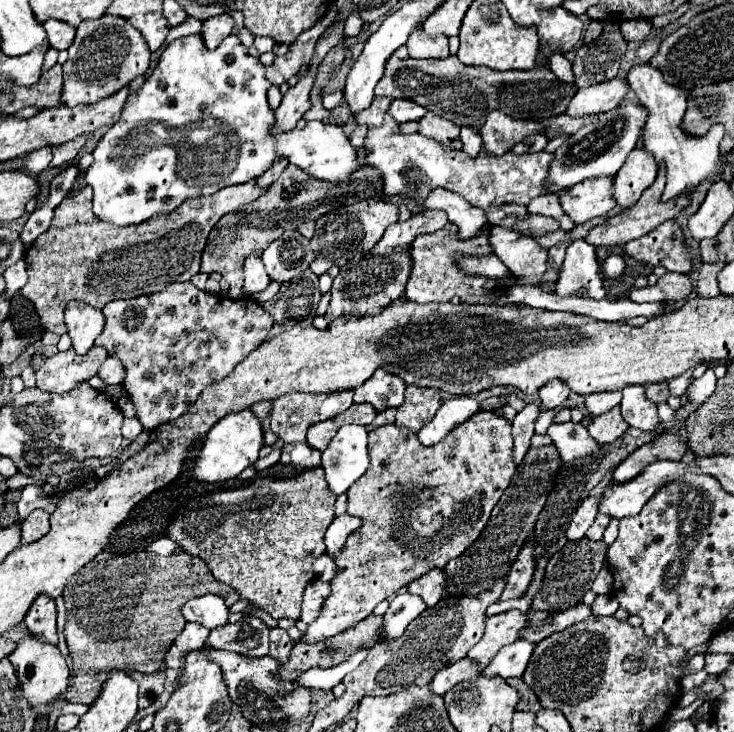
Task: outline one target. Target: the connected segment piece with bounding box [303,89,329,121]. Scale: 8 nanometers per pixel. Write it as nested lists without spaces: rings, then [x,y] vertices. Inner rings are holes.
[[[313,89],[311,91],[311,109],[303,115],[305,121],[313,121],[313,119],[327,119],[329,117],[329,111],[323,107],[321,103],[321,97],[319,97],[319,89]]]

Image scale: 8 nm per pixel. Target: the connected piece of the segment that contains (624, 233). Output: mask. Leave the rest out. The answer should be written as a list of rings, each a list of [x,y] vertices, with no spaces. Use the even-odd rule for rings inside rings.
[[[659,169],[659,175],[655,179],[655,183],[643,191],[641,199],[627,211],[627,213],[619,213],[611,219],[607,219],[603,225],[597,225],[593,229],[589,229],[589,233],[585,235],[585,241],[589,241],[591,245],[601,245],[601,247],[613,247],[613,245],[625,245],[631,239],[637,239],[649,231],[653,231],[657,225],[661,225],[667,219],[673,219],[687,203],[689,203],[689,193],[687,197],[675,197],[675,201],[661,201],[661,193],[663,193],[663,185],[665,185],[665,177],[663,177],[663,169]]]

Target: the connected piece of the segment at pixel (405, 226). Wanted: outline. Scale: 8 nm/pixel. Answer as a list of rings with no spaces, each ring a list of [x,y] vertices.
[[[425,211],[417,213],[407,221],[397,221],[385,229],[385,235],[381,237],[379,245],[371,249],[371,253],[363,253],[355,259],[351,259],[347,265],[339,269],[339,275],[333,281],[331,289],[331,301],[327,309],[327,319],[337,319],[341,315],[367,315],[377,313],[379,309],[387,307],[393,299],[403,297],[405,285],[411,271],[411,243],[417,235],[431,233],[441,229],[447,223],[447,213],[443,211]]]

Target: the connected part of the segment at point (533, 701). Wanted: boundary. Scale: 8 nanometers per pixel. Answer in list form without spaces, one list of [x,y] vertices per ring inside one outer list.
[[[509,679],[507,681],[511,687],[515,687],[519,691],[519,703],[517,703],[517,709],[521,711],[531,711],[531,713],[537,713],[541,709],[539,701],[537,701],[537,695],[523,683],[523,679]]]

